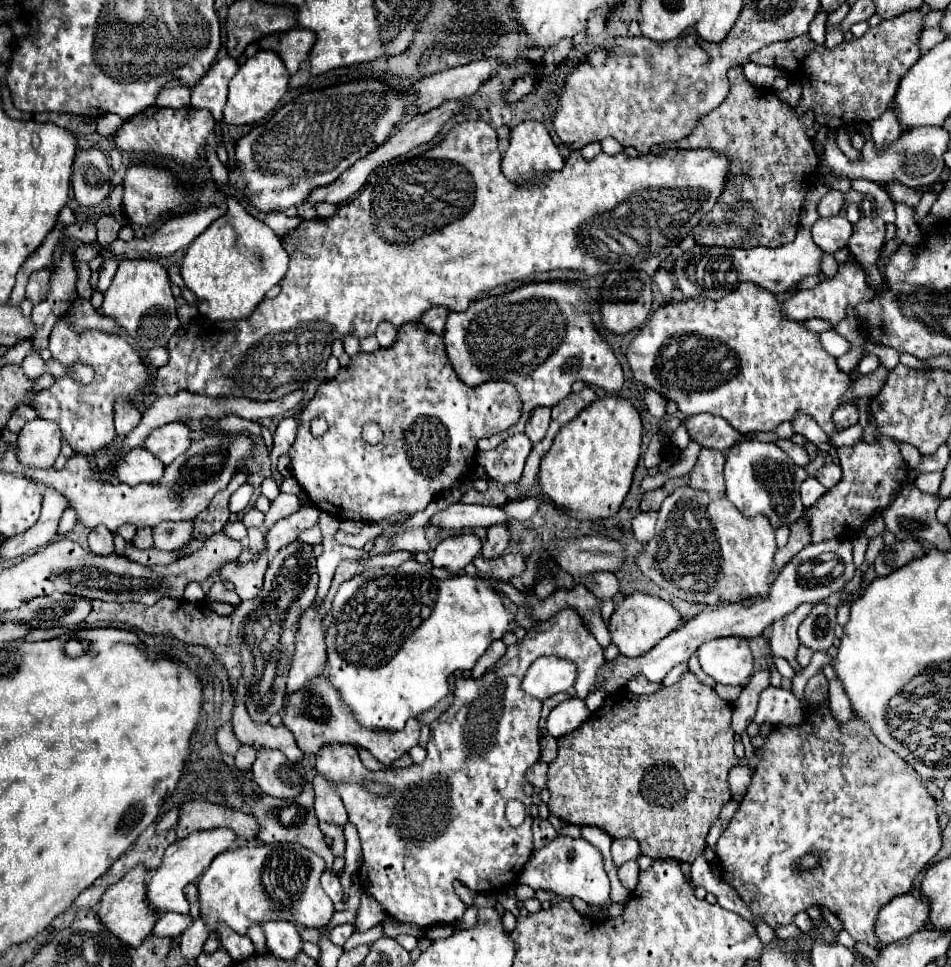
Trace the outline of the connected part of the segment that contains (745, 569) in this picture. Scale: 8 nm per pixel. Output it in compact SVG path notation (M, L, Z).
M690 486L676 488L660 508L656 536L644 546L642 554L638 556L638 568L660 586L660 578L676 578L676 598L686 600L690 604L716 604L720 600L726 602L740 602L754 594L766 596L768 586L774 578L772 574L772 558L776 552L776 530L762 514L748 518L728 502L726 496L712 500L704 490L692 490Z

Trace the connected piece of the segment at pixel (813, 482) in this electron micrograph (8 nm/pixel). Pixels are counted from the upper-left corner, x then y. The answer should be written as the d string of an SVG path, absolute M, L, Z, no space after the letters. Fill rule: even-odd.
M812 476L806 478L806 482L800 486L800 496L802 496L802 502L806 508L810 508L824 492L826 492L826 488Z

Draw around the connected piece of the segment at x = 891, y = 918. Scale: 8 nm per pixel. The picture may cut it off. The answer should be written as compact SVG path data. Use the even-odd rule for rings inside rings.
M910 892L894 898L880 908L874 932L882 944L892 944L922 930L926 926L926 920L928 902L922 902L916 892Z

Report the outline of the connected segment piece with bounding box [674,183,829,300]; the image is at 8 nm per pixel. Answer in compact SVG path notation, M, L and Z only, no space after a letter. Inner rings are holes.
M817 183L808 191L808 196L802 204L802 214L798 222L796 240L790 244L782 244L778 248L766 248L766 246L756 246L756 248L718 248L718 246L702 246L696 244L692 248L692 262L690 262L690 252L682 254L676 258L674 270L676 270L676 284L680 292L686 298L694 296L704 296L704 298L724 298L740 282L754 282L762 286L768 292L786 292L792 288L798 280L810 274L820 272L820 248L812 240L811 228L815 221L820 217L817 212L818 202L829 191L829 188L821 183ZM702 262L702 284L698 278L698 264Z

